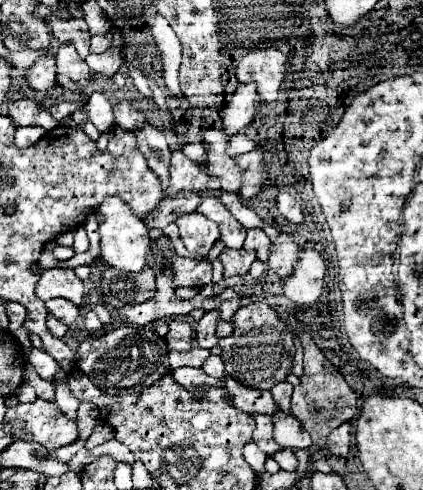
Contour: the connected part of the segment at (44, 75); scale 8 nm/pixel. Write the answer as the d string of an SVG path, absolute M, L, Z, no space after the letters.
M41 57L37 59L29 69L27 69L27 83L29 87L37 91L49 91L57 85L55 81L55 61L51 57Z

